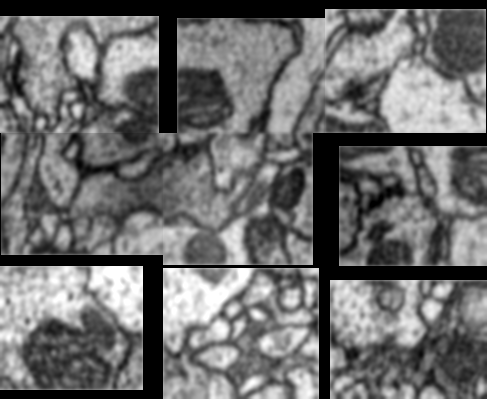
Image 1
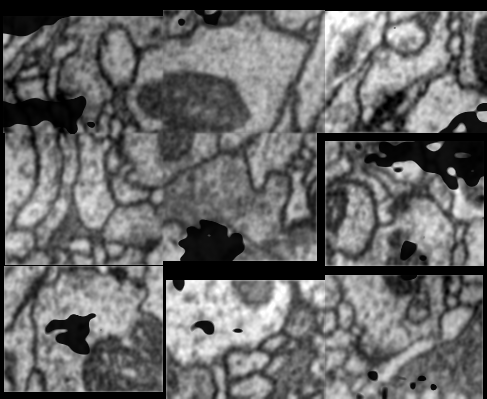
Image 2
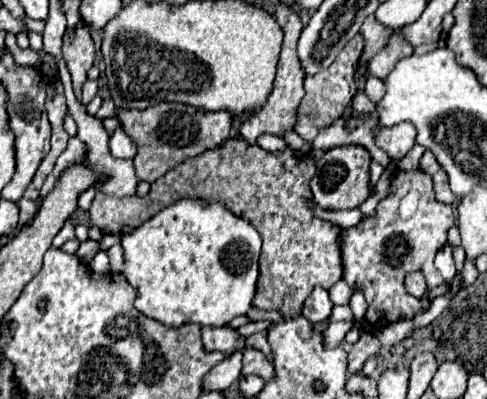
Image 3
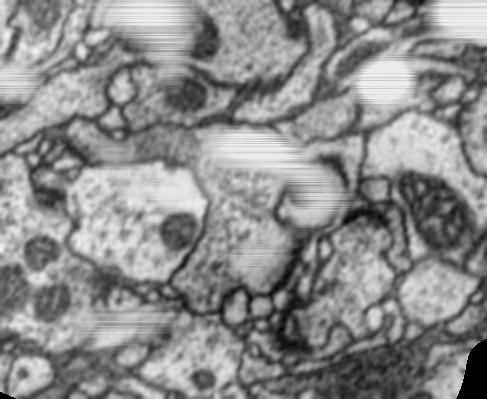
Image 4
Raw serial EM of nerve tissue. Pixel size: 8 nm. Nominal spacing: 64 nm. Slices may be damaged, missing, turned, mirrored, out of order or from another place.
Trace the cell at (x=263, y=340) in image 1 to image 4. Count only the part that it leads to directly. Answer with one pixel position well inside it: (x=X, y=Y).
(x=270, y=342)

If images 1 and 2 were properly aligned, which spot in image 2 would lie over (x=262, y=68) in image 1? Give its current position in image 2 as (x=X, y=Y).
(x=284, y=74)

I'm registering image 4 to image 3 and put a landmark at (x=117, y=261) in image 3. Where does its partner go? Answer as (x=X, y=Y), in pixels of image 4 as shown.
(x=70, y=187)

